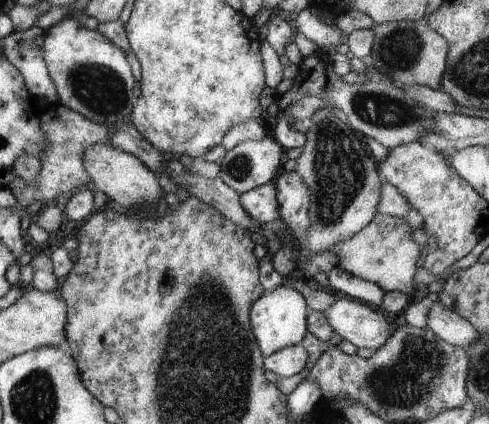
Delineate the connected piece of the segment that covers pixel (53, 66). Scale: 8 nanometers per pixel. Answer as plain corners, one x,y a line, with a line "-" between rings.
65,17
44,30
42,55
51,80
55,83
59,104
78,112
98,125
113,125
127,120
138,101
133,94
135,78
123,51
98,29
90,30
75,17

